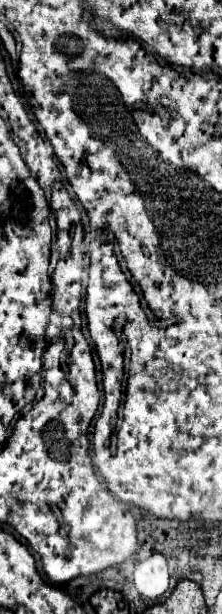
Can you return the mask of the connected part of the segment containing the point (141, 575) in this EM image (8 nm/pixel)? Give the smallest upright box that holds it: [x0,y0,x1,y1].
[134,554,168,598]

